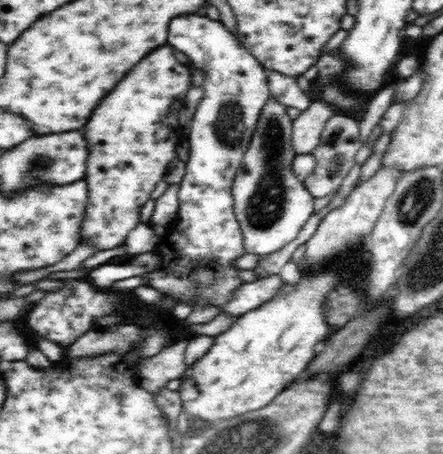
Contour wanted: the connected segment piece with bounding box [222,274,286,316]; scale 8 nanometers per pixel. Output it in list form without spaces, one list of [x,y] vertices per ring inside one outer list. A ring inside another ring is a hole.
[[[272,274],[268,278],[260,278],[255,282],[239,286],[232,296],[224,303],[222,312],[231,316],[240,316],[258,308],[263,302],[273,299],[286,283],[280,274]]]

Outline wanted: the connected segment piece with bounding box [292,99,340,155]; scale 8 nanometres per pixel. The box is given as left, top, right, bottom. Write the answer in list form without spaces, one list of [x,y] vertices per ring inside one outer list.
[[[315,99],[308,110],[304,110],[293,121],[292,144],[295,153],[308,154],[320,142],[320,137],[325,128],[325,123],[332,116],[339,114],[333,106]]]

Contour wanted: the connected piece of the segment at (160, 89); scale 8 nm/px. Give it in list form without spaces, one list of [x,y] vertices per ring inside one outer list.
[[[168,43],[168,48],[162,48],[140,60],[140,64],[136,64],[128,76],[124,76],[124,80],[100,102],[100,108],[92,112],[82,130],[87,134],[87,144],[90,144],[88,174],[84,178],[90,199],[82,224],[82,243],[90,243],[97,250],[110,250],[126,243],[129,232],[140,221],[142,206],[150,200],[156,184],[167,174],[172,160],[178,157],[176,148],[184,135],[179,124],[179,110],[185,104],[191,72],[188,65],[183,65],[174,57],[174,51],[175,48]]]

